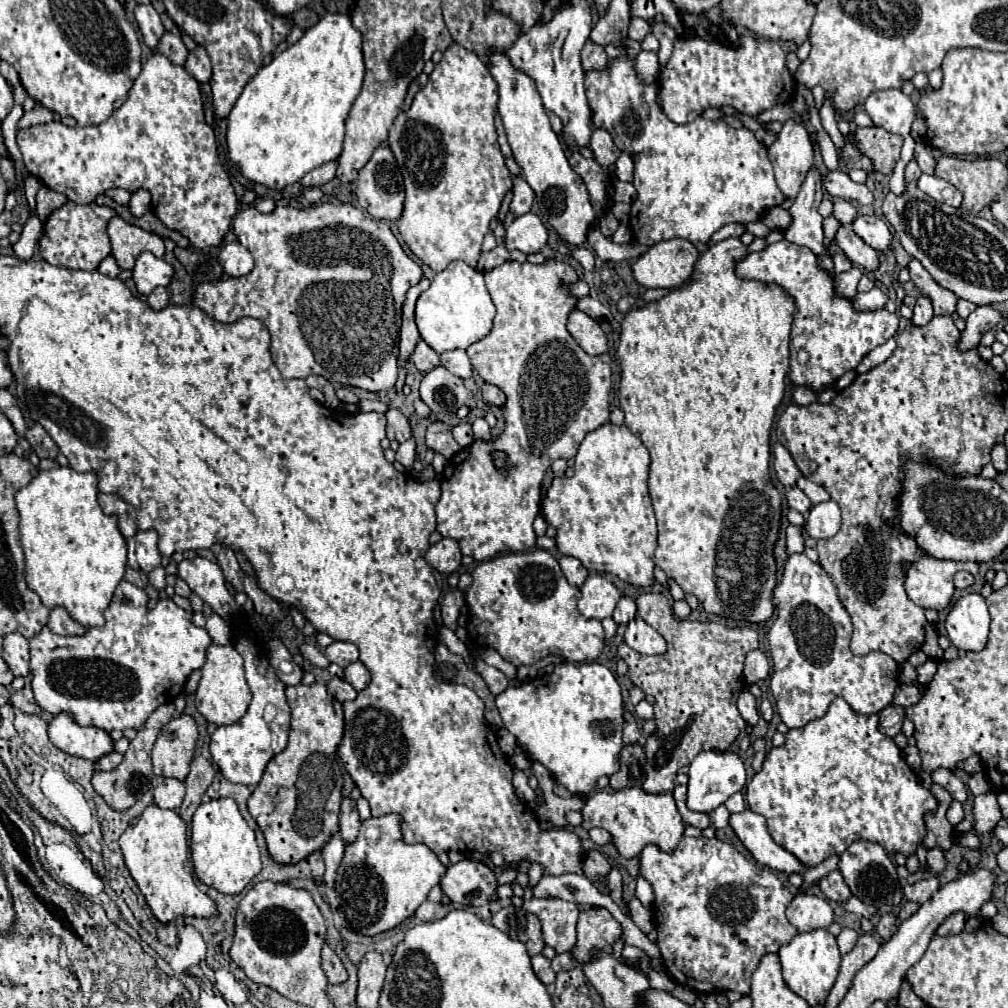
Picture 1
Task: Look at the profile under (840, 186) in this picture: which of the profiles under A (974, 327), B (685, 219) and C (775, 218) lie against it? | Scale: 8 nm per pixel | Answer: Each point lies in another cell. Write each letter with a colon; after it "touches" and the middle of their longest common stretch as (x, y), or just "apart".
A: apart
B: apart
C: apart

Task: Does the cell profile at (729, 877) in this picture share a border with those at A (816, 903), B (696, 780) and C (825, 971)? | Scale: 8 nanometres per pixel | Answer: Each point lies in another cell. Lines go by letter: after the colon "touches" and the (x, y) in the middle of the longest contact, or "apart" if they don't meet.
A: touches (787, 918)
B: apart
C: touches (787, 943)

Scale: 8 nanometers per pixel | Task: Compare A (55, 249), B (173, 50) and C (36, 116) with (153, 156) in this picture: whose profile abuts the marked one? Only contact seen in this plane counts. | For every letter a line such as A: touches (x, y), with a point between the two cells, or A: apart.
A: touches (80, 203)
B: touches (169, 59)
C: touches (35, 125)

